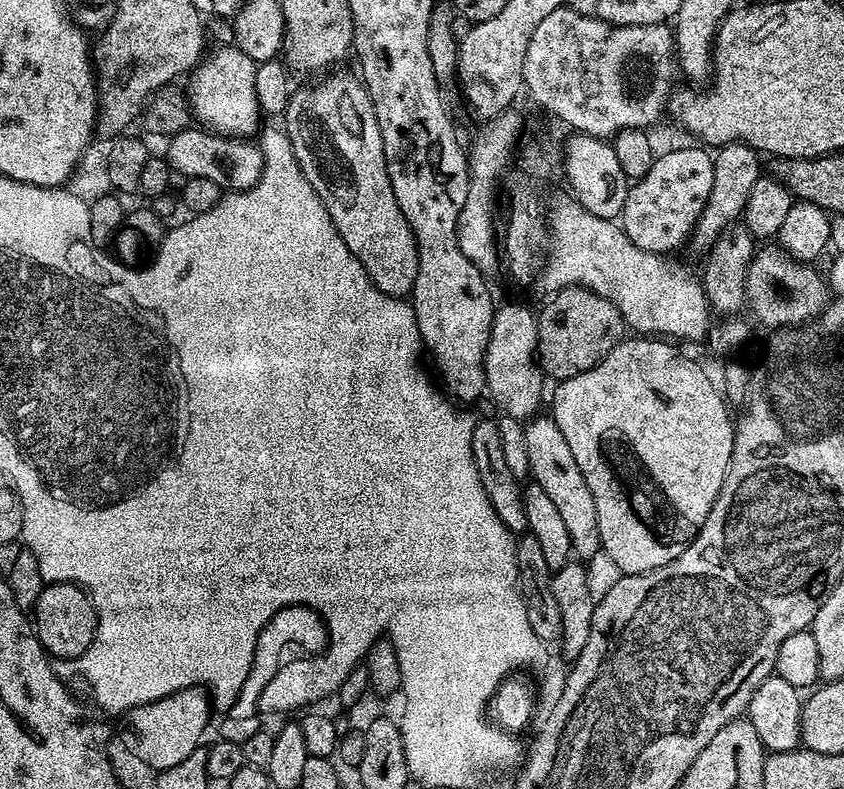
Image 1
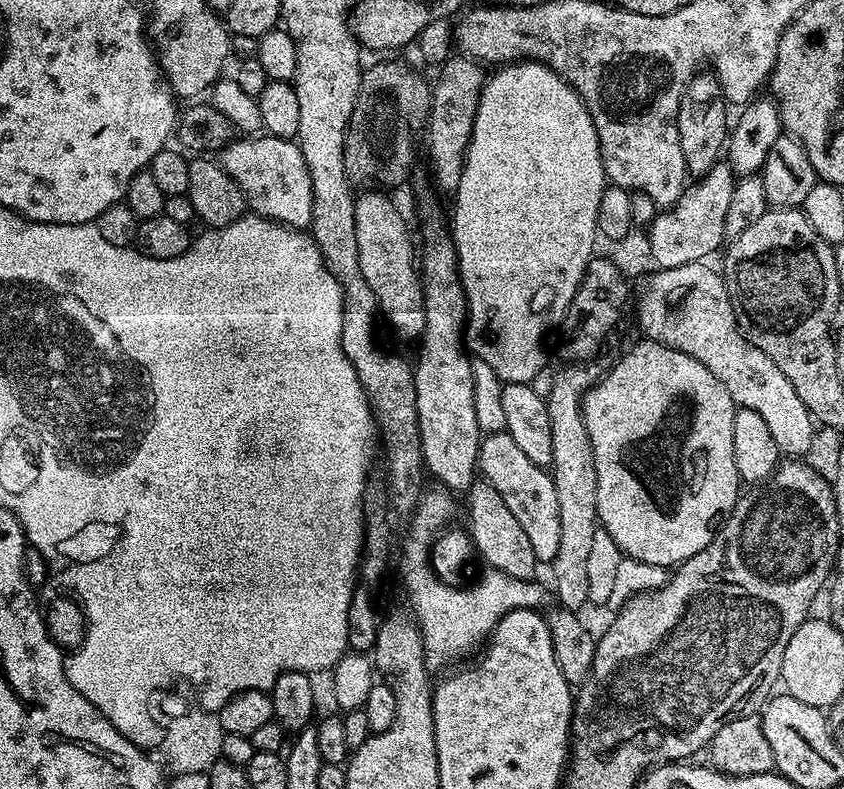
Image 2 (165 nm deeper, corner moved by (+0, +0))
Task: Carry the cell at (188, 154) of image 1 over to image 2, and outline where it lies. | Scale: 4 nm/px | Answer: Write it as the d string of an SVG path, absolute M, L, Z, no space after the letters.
M252 134L247 138L240 138L244 140L233 139L229 142L218 156L218 163L226 170L226 174L230 174L230 178L234 178L234 182L238 182L238 186L244 192L245 205L255 215L264 216L267 220L277 220L279 224L286 224L289 228L299 228L301 230L307 229L312 222L312 183L310 182L310 174L306 170L306 162L302 158L302 150L299 143L295 139L287 140L286 138L278 138L277 136L270 136L267 134Z

